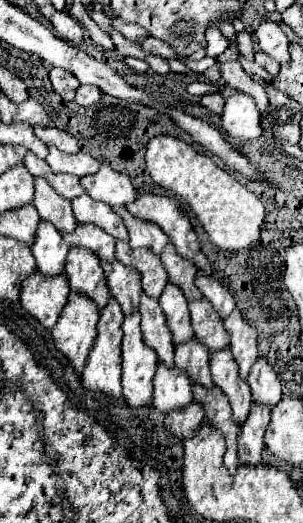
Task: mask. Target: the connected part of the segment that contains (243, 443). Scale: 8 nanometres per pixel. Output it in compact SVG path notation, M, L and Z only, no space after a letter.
M252 402L248 418L240 426L238 434L238 458L244 464L260 464L264 448L264 430L270 422L270 408L266 404Z

